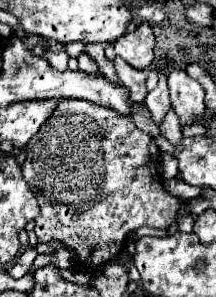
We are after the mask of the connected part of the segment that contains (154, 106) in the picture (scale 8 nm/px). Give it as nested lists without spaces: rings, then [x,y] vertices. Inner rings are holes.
[[[159,72],[159,84],[157,84],[157,88],[155,88],[153,92],[147,94],[147,98],[145,98],[143,104],[149,108],[149,112],[151,112],[151,116],[153,116],[153,122],[155,122],[157,126],[161,126],[167,108],[171,108],[171,104],[169,104],[166,72]]]

